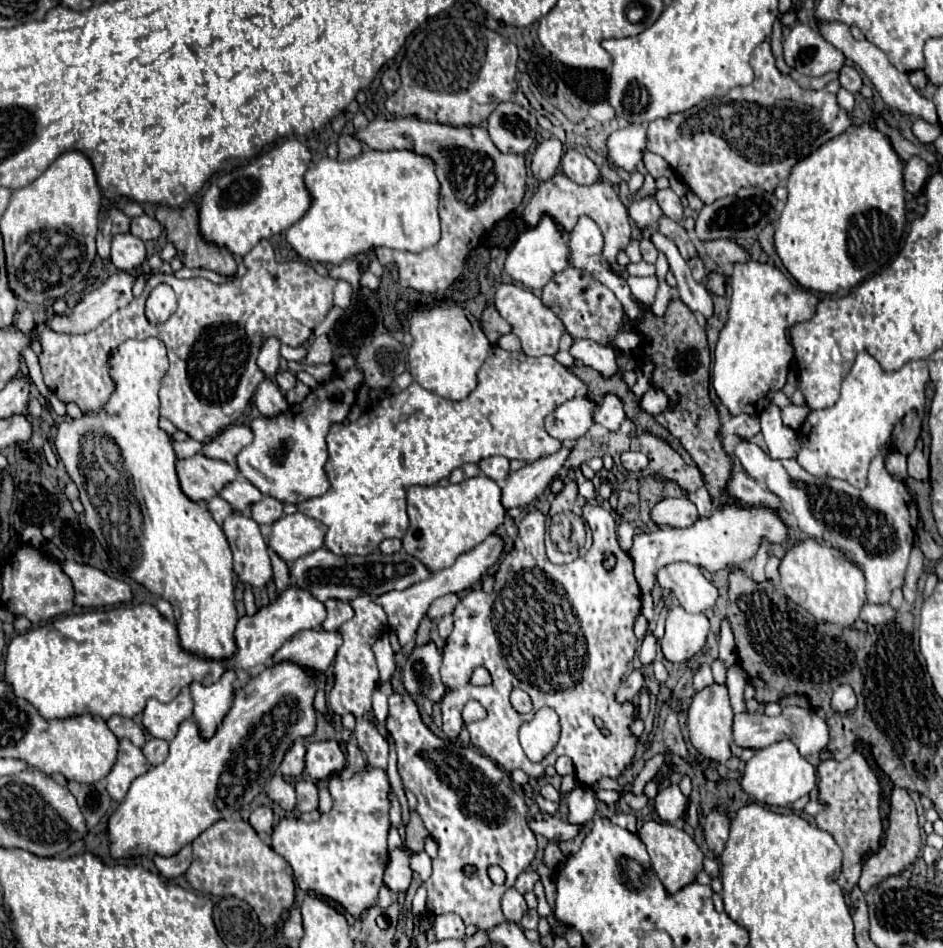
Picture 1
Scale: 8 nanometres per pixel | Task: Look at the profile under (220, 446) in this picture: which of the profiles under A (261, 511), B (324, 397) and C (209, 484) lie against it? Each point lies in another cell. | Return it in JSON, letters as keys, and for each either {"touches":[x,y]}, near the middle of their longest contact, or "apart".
{"A":"apart","B":{"touches":[245,445]},"C":{"touches":[216,459]}}

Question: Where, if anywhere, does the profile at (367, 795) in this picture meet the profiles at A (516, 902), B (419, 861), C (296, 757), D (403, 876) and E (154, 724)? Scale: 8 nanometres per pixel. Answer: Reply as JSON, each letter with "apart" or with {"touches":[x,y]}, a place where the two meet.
{"A":"apart","B":"apart","C":"apart","D":{"touches":[384,870]},"E":"apart"}

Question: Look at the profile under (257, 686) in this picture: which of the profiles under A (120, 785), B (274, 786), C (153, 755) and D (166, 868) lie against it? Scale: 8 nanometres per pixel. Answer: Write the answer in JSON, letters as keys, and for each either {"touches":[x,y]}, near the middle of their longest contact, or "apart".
{"A":{"touches":[130,784]},"B":{"touches":[269,779]},"C":{"touches":[165,759]},"D":{"touches":[174,854]}}

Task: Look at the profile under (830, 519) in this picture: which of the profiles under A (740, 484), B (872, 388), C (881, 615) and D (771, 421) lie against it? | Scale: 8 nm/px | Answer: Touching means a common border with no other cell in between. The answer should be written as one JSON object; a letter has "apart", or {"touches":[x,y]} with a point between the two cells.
{"A":{"touches":[761,484]},"B":{"touches":[841,479]},"C":{"touches":[877,604]},"D":{"touches":[779,459]}}

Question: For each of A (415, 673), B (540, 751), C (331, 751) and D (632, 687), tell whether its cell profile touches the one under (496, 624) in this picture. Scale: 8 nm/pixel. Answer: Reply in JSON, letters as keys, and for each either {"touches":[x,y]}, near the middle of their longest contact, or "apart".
{"A":{"touches":[440,678]},"B":{"touches":[527,721]},"C":"apart","D":{"touches":[617,689]}}

